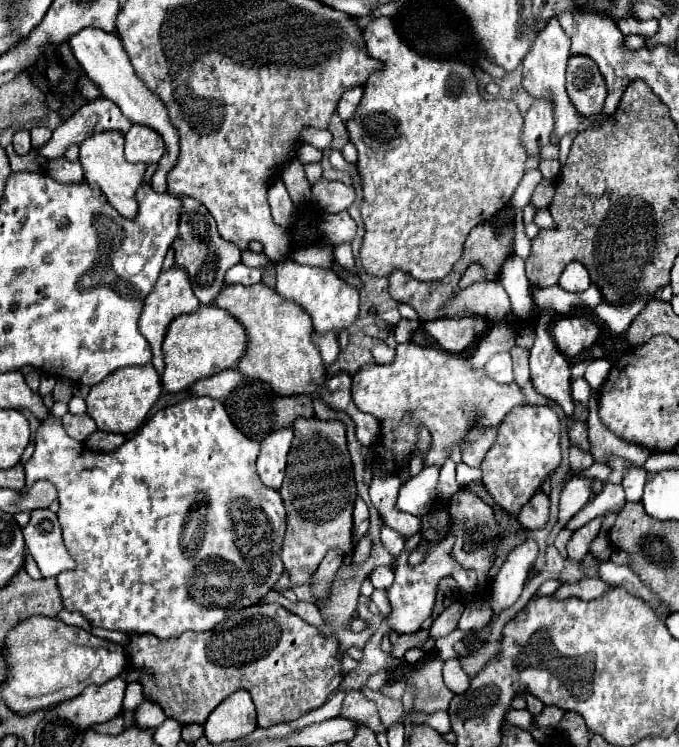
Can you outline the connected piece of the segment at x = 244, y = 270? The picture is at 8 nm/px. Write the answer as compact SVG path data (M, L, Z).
M237 264L237 266L233 266L233 268L227 272L227 276L225 276L225 286L231 286L231 284L241 284L241 286L257 284L257 282L261 282L263 270L265 270L265 268L249 268L249 266Z

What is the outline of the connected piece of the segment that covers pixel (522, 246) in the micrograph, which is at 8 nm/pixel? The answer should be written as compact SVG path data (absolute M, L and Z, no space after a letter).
M515 208L515 244L514 254L527 260L531 253L531 239L525 234L525 224L523 224L523 210Z

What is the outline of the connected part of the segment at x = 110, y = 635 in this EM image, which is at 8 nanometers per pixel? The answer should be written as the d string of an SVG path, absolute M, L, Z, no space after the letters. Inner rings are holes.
M91 628L91 632L99 638L107 638L107 640L113 640L113 642L127 646L127 636L123 632L111 632L111 630L103 630L103 628Z

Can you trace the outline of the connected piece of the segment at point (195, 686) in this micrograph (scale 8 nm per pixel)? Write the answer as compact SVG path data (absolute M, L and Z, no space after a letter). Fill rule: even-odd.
M255 604L235 614L225 632L217 634L217 626L211 632L185 632L179 638L159 640L157 636L129 636L127 666L141 670L139 684L143 686L145 700L151 700L163 708L167 718L175 718L185 724L205 724L211 710L235 690L247 690L257 706L259 726L269 728L273 724L293 722L303 714L319 708L329 694L333 694L341 680L341 652L339 640L323 636L315 626L303 622L299 616L287 612L281 604Z

